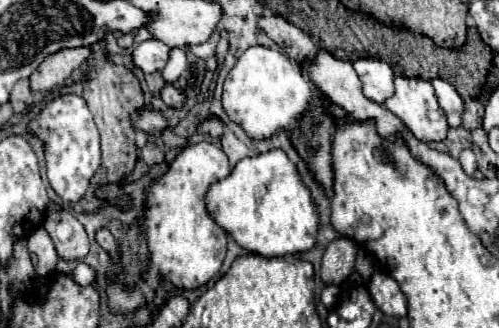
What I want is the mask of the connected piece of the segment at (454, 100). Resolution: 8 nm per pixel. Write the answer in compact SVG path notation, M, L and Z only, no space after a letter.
M433 80L431 84L433 84L435 94L439 98L439 106L441 106L441 110L445 112L445 116L449 120L449 126L451 128L461 126L464 103L461 96L457 94L457 90L445 80Z

